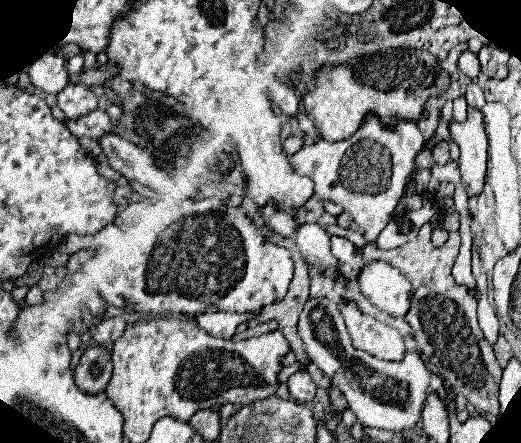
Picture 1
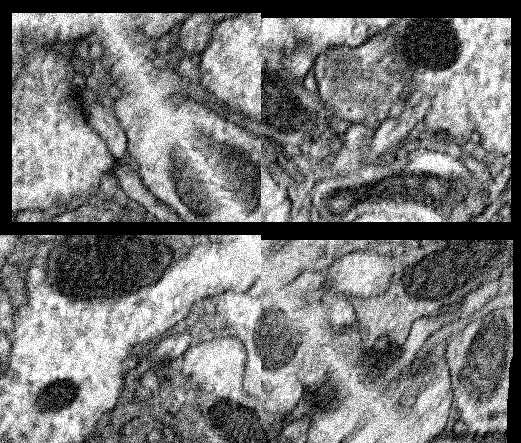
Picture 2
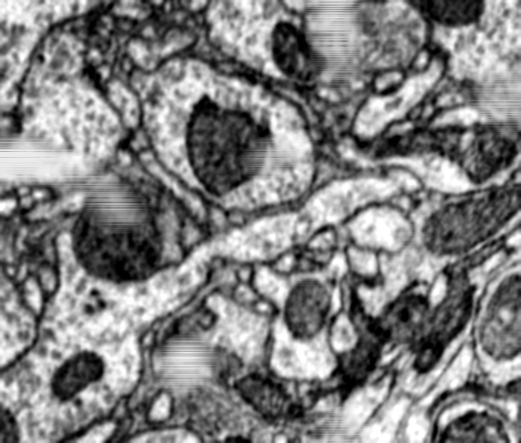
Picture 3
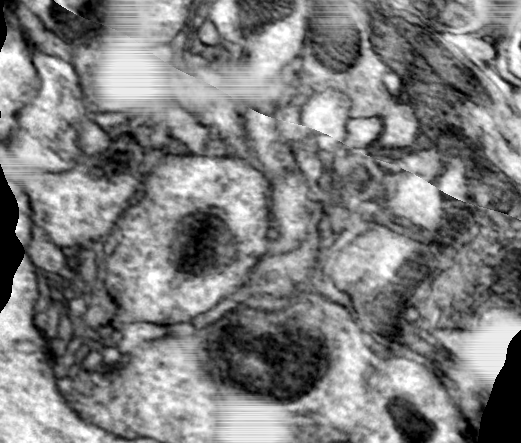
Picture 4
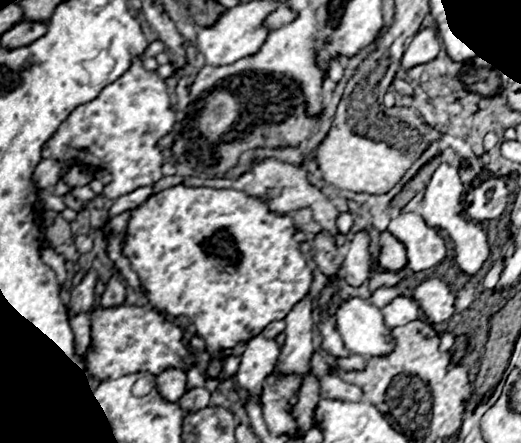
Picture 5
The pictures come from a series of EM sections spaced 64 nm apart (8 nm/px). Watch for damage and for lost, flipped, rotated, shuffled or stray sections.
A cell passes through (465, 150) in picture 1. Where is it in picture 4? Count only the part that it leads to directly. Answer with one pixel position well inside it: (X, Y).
(518, 170)

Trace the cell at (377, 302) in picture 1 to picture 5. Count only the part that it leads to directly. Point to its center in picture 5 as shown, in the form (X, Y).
(365, 331)

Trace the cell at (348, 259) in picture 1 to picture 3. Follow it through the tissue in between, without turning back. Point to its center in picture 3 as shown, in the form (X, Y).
(325, 240)

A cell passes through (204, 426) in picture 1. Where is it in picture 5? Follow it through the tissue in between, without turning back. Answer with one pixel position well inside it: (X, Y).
(171, 383)

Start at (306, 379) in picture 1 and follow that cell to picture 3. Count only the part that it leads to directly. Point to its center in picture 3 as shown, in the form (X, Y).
(387, 81)

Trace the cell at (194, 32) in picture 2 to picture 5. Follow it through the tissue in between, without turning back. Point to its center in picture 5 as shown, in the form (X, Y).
(81, 299)

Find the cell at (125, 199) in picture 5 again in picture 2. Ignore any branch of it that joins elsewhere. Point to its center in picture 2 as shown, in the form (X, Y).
(97, 117)

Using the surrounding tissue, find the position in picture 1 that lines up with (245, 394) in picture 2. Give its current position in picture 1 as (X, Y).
(373, 100)

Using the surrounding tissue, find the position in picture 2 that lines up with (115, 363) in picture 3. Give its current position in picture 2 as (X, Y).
(88, 389)

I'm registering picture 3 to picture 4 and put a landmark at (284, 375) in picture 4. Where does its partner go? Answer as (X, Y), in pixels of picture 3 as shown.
(104, 247)

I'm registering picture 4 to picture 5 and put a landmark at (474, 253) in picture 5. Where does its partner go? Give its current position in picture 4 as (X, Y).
(455, 152)

